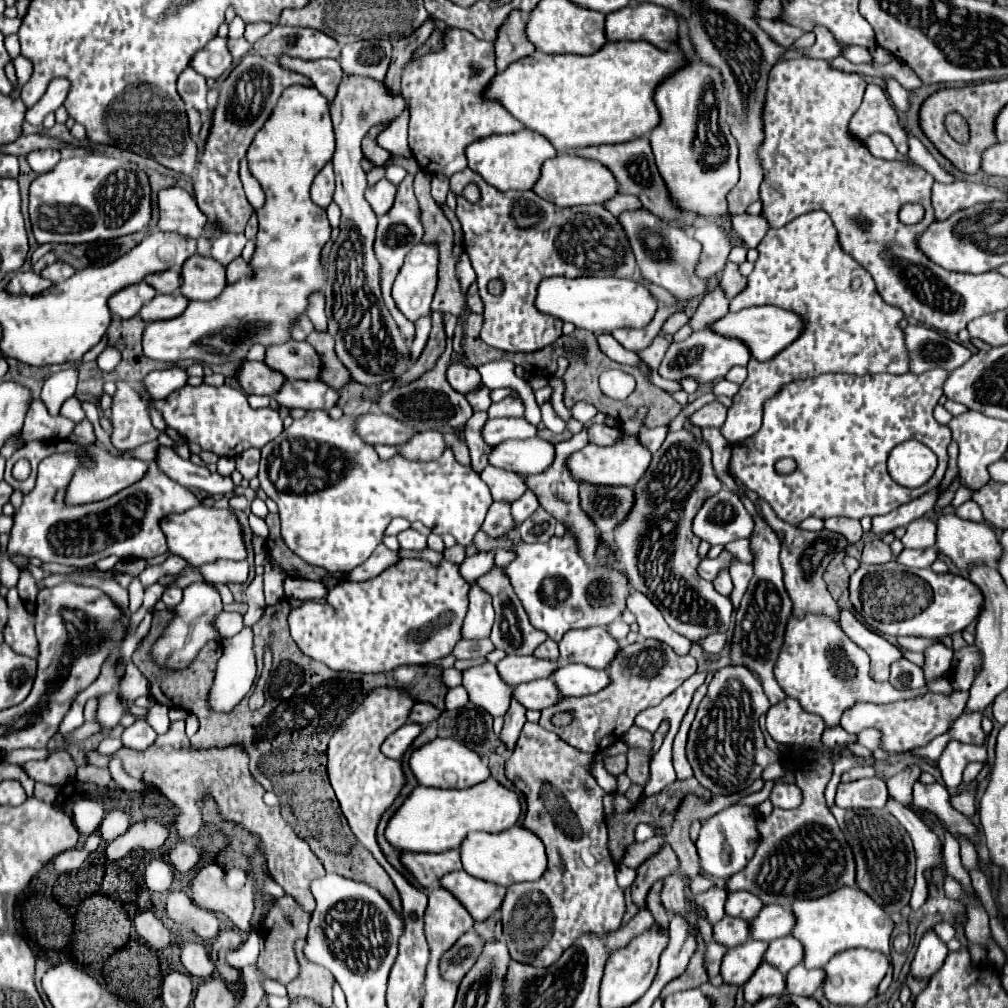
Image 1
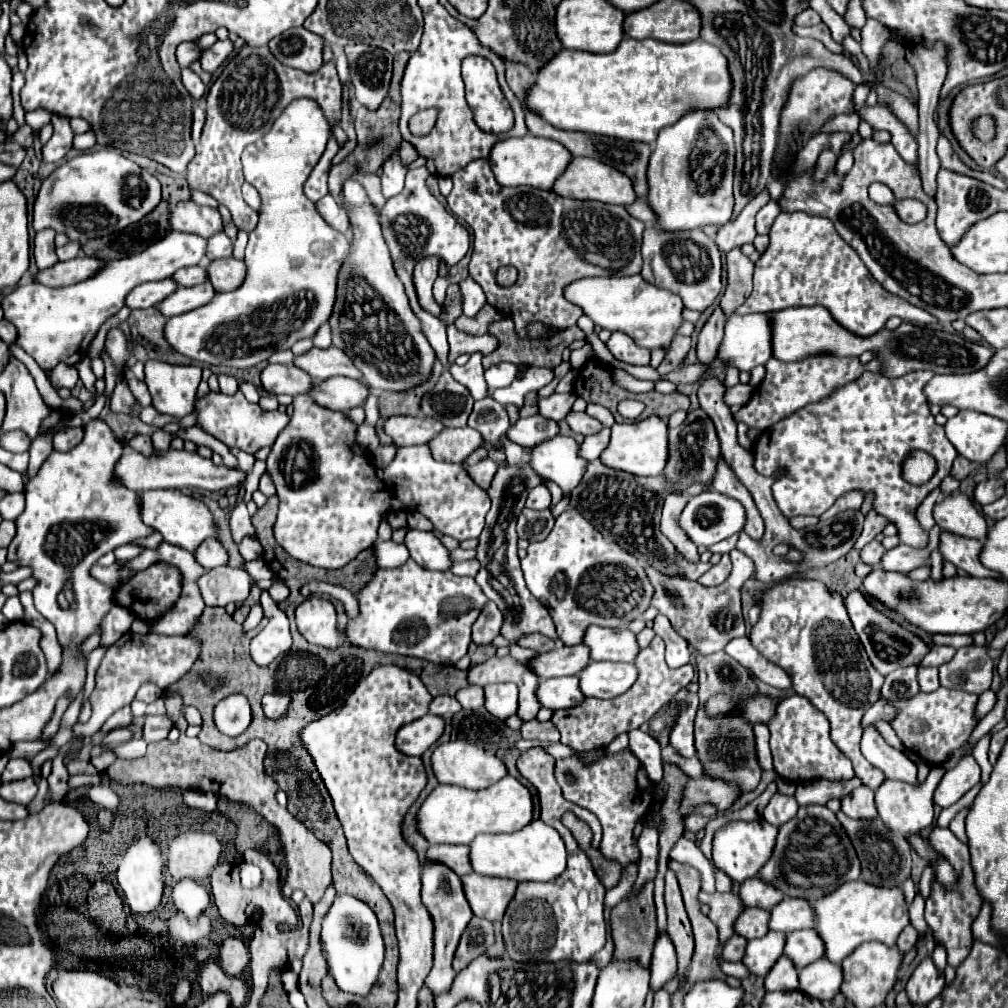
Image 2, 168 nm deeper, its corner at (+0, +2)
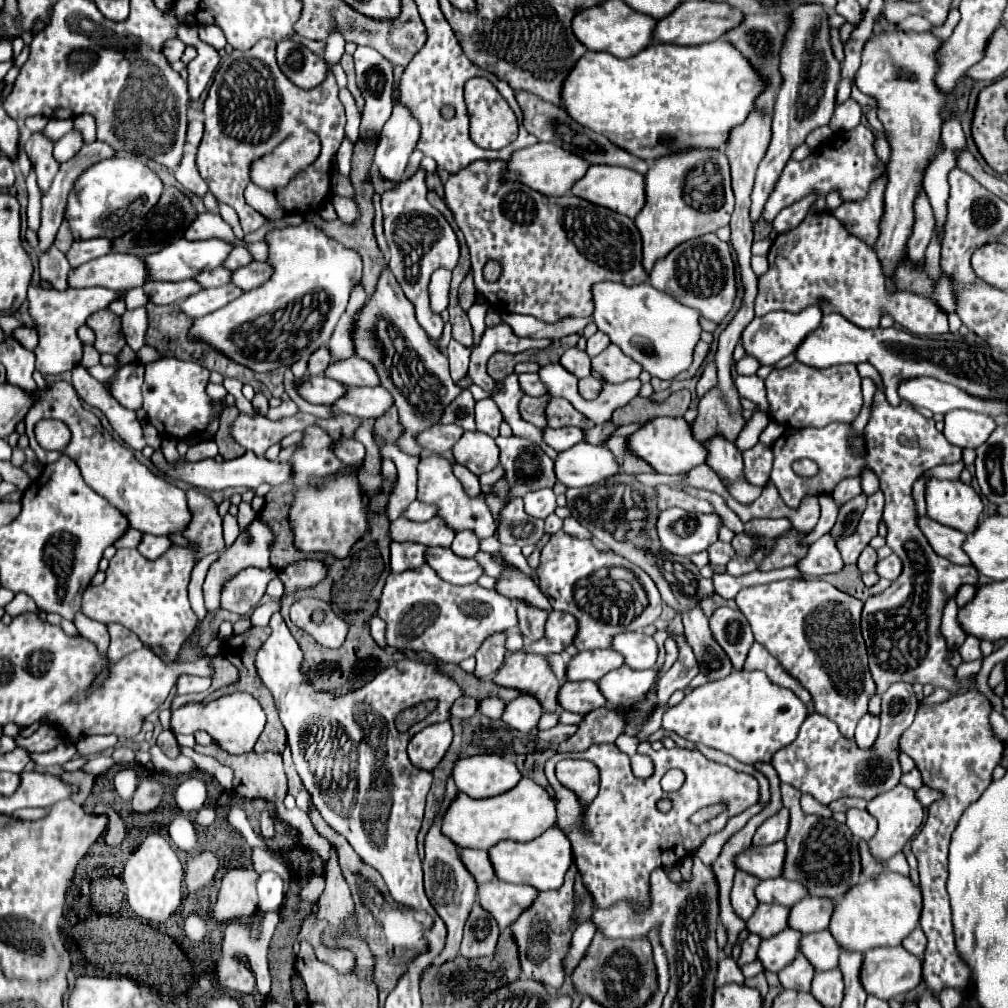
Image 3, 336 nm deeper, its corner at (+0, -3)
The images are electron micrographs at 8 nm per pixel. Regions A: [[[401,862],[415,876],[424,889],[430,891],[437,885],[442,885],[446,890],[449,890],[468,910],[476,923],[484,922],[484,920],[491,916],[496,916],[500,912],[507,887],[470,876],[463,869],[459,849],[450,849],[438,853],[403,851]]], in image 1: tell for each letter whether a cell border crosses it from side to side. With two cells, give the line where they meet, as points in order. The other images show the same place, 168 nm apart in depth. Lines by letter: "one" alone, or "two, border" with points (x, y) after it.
A: two, border (462, 869), (450, 871), (438, 882), (439, 884)

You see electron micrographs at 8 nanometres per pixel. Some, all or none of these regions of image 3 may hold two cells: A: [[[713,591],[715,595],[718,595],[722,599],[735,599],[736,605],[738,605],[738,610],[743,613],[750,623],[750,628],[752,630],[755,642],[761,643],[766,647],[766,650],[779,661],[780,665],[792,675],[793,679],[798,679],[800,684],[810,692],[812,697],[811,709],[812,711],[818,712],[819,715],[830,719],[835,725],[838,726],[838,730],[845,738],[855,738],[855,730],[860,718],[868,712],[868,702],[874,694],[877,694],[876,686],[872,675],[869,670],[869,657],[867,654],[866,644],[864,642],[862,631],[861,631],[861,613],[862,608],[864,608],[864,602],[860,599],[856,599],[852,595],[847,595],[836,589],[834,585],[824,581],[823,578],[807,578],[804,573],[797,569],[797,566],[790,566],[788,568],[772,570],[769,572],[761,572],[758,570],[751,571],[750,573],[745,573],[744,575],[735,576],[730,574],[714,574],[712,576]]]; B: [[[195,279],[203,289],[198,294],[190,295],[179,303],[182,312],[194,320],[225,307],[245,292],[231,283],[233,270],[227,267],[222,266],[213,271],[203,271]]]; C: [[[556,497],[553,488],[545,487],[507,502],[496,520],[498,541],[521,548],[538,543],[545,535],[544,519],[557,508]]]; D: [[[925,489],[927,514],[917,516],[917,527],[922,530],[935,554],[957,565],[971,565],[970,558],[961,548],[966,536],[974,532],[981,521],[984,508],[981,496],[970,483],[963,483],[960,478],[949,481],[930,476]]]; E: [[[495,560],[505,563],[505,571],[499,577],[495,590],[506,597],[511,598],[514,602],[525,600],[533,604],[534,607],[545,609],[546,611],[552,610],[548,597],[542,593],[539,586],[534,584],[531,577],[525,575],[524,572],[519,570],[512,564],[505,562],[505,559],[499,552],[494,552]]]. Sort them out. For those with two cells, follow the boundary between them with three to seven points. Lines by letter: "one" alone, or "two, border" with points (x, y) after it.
A: two, border (805, 577), (785, 577), (746, 585), (735, 598)
B: two, border (230, 282), (219, 286), (203, 288)
C: two, border (523, 498), (522, 504), (525, 512), (543, 520)
D: two, border (927, 513), (934, 520), (957, 528), (967, 535)
E: one

